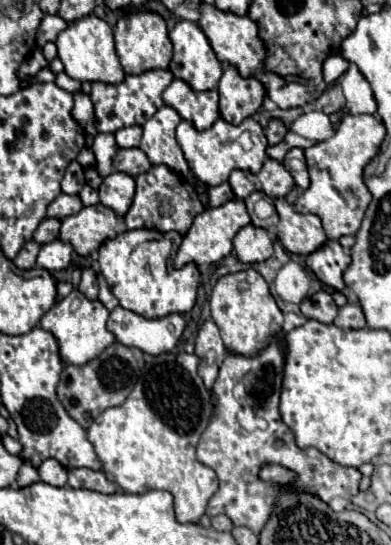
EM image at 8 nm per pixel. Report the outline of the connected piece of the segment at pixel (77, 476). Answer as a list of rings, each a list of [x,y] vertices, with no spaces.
[[[72,469],[68,475],[68,485],[74,489],[90,489],[98,493],[122,491],[116,483],[106,479],[104,471],[92,471],[92,469]]]

